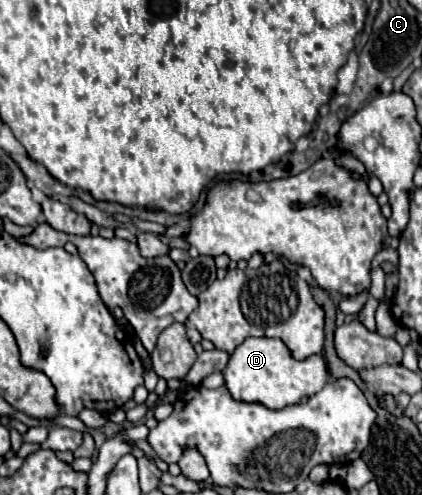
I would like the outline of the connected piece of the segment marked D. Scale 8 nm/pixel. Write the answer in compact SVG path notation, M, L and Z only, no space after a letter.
M247 338L231 352L231 360L223 370L225 386L235 400L261 402L267 408L285 408L297 404L303 398L317 394L329 382L327 360L323 354L309 356L307 360L295 360L291 350L279 338Z

